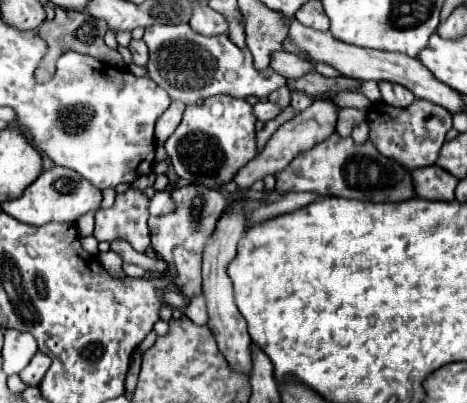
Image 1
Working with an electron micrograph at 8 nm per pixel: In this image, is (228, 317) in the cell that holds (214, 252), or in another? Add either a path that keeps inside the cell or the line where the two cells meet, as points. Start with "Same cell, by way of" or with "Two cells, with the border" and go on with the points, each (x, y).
Same cell, by way of (224, 314)

